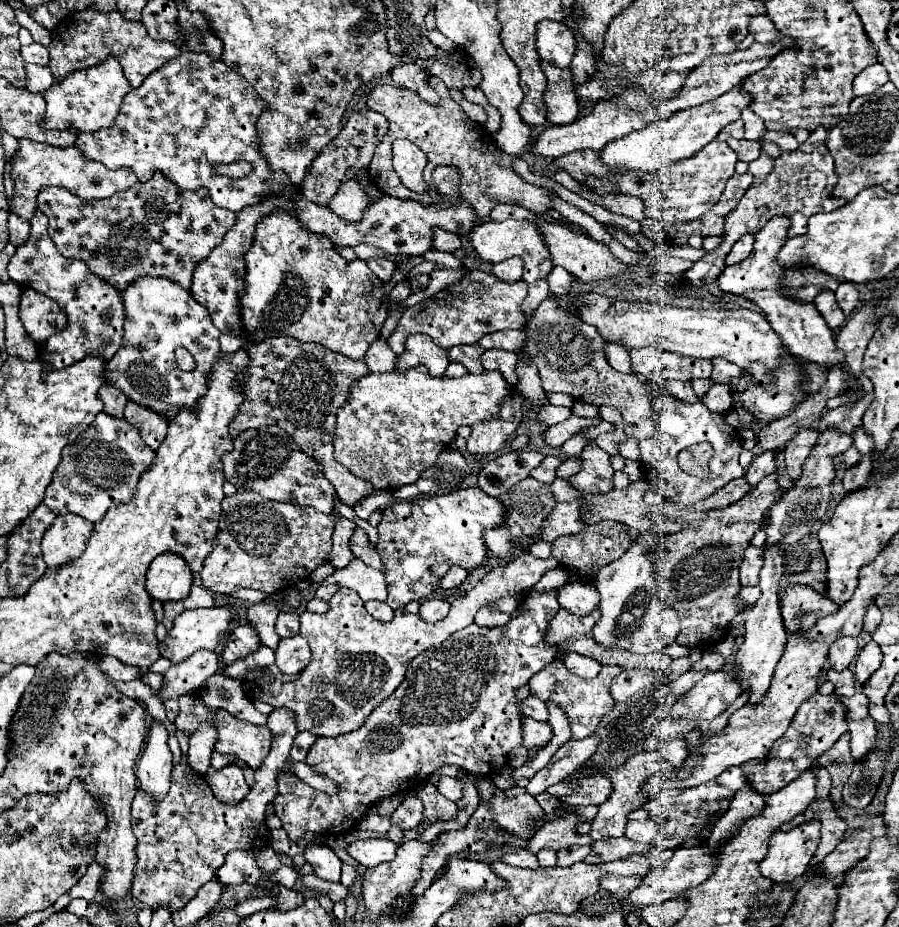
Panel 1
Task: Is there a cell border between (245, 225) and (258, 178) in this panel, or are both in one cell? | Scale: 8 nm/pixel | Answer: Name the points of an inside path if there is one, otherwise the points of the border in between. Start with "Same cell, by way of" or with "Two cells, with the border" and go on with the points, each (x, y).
Two cells, with the border (237, 213), (240, 212), (240, 210), (243, 210), (245, 207), (255, 206), (257, 203), (260, 203), (262, 200), (265, 200), (270, 196), (282, 196)

